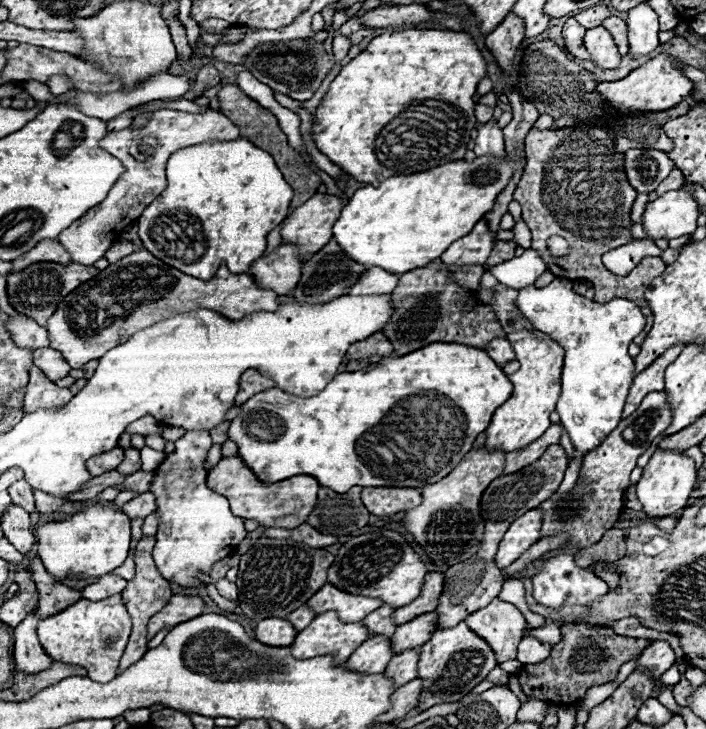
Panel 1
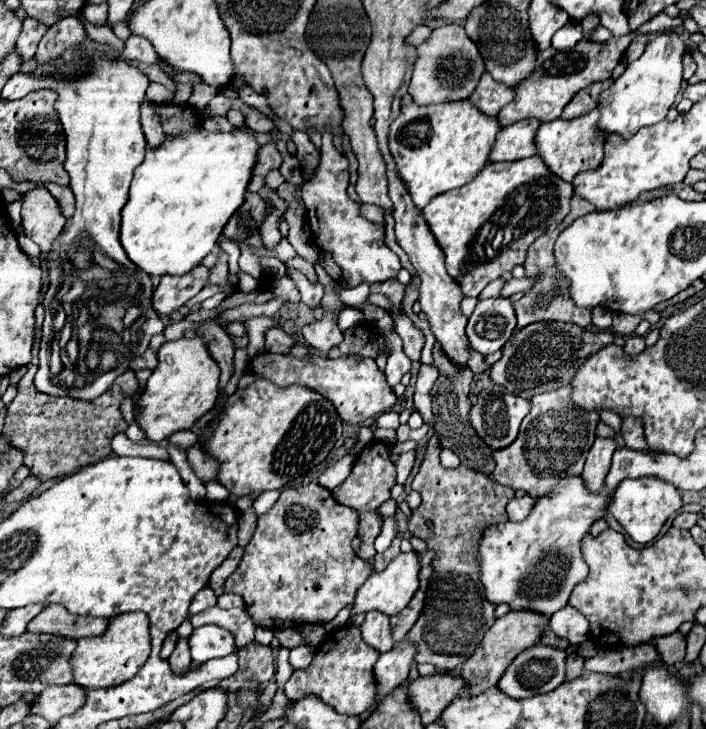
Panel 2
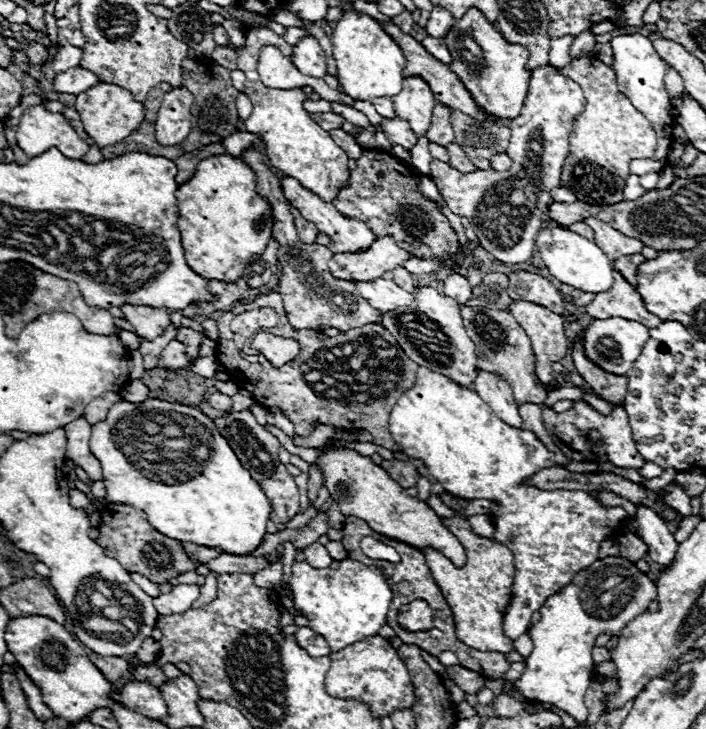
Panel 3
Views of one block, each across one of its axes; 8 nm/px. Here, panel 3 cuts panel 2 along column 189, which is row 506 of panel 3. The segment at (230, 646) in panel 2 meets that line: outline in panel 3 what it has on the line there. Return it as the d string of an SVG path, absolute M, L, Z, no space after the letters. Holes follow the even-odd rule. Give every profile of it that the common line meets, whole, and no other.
M640 506L638 516L630 518L628 528L624 532L640 534L642 540L648 544L648 554L654 562L658 562L662 568L672 566L678 550L678 542L674 540L674 534L668 530L668 524L650 508Z

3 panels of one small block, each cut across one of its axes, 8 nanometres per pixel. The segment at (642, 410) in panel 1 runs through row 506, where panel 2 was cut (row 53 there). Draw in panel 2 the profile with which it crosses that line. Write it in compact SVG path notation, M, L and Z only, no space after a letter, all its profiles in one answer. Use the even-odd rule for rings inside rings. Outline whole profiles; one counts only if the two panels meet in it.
M630 36L610 38L606 42L592 42L582 38L574 48L570 50L554 50L552 46L538 54L536 58L536 70L522 80L518 86L514 86L514 100L506 104L500 114L496 116L500 126L510 126L524 118L536 118L540 122L552 122L560 118L564 106L572 100L572 96L580 90L590 86L592 82L608 80L616 64L620 62L622 54L630 46Z

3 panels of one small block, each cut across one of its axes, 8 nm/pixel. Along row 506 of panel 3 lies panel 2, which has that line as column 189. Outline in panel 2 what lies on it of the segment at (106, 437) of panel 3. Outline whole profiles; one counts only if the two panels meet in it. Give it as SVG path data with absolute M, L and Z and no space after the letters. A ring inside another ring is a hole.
M200 128L190 132L186 138L166 140L160 148L148 150L144 162L134 172L128 202L120 214L120 242L128 258L150 276L186 274L198 266L202 258L216 248L228 218L244 202L258 148L254 136L248 132L234 130L234 134L208 134Z

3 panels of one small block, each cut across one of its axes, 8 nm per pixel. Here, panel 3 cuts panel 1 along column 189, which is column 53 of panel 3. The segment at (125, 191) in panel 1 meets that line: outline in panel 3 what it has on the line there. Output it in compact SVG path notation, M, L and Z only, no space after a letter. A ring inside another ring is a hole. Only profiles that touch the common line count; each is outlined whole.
M44 106L24 110L16 128L16 140L28 158L36 158L56 146L68 158L82 160L90 148L62 114L48 112Z

